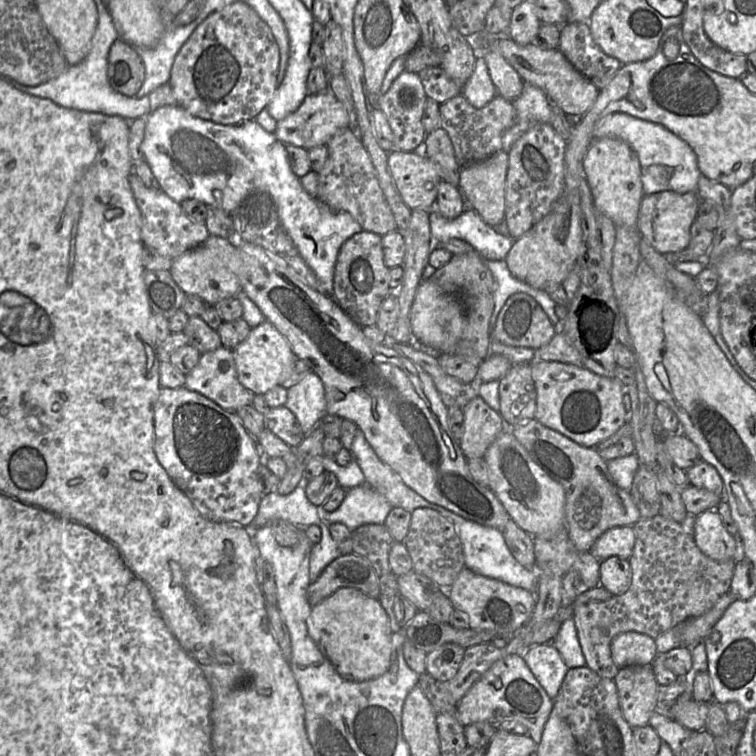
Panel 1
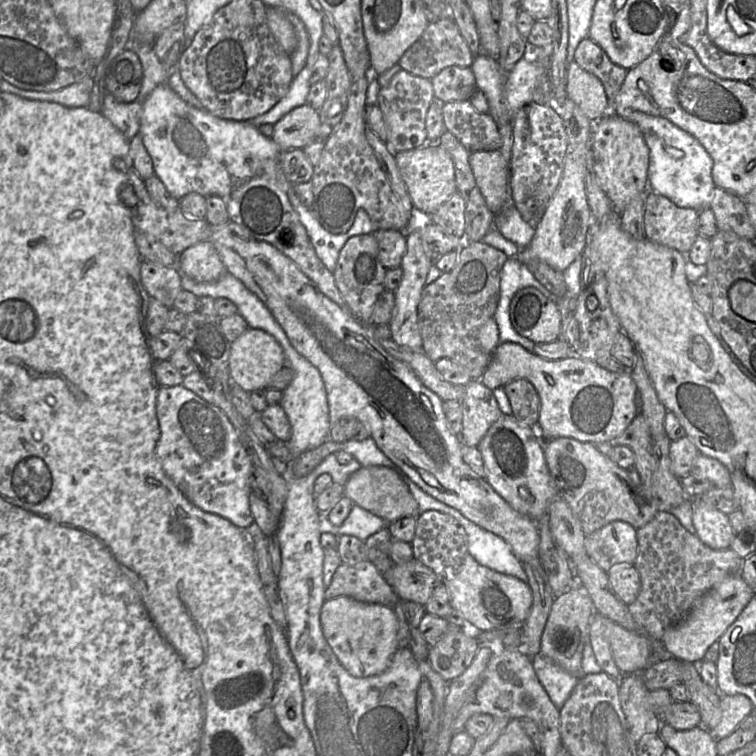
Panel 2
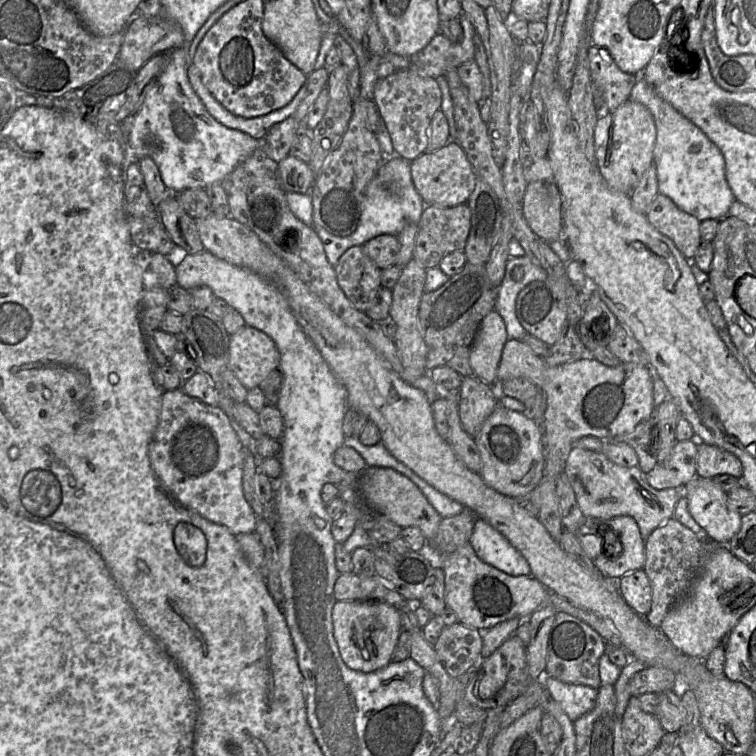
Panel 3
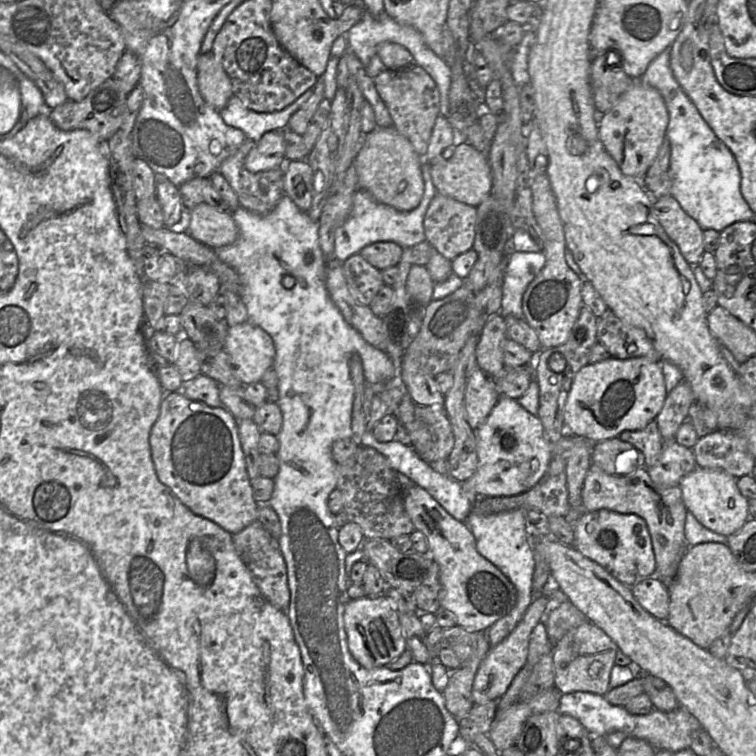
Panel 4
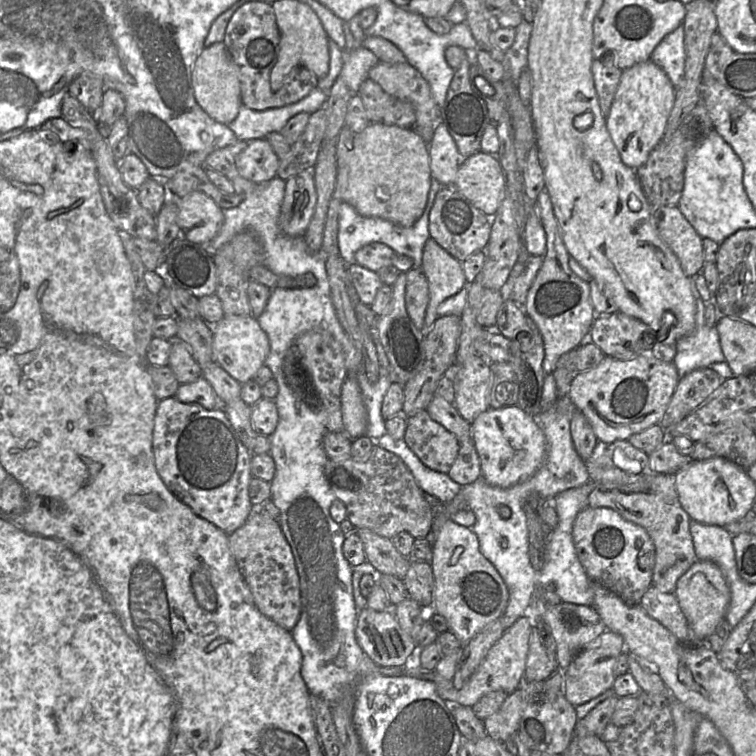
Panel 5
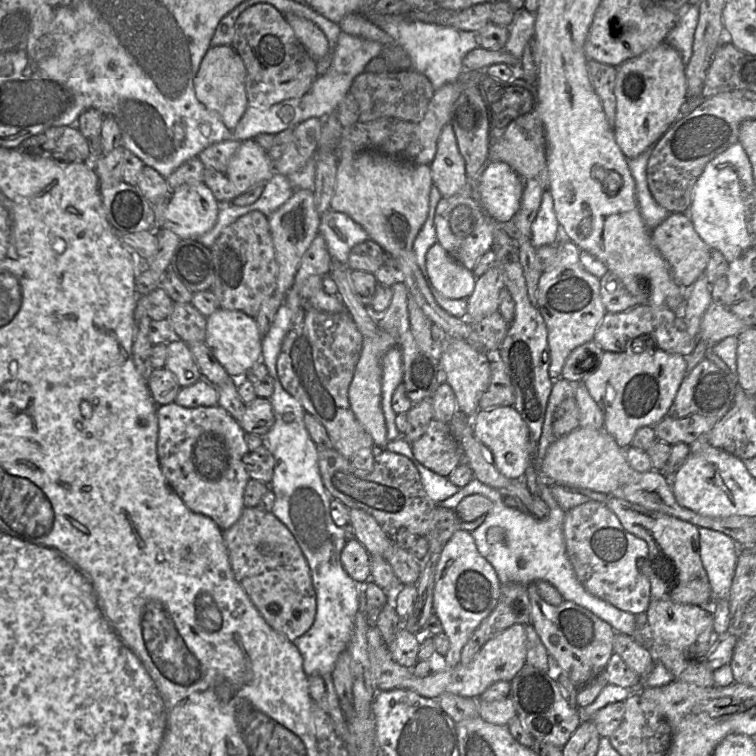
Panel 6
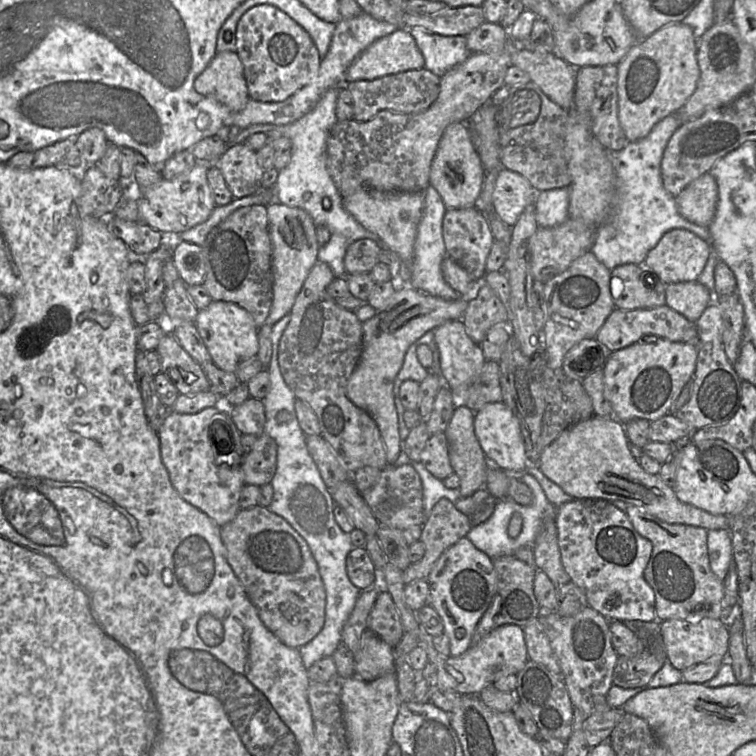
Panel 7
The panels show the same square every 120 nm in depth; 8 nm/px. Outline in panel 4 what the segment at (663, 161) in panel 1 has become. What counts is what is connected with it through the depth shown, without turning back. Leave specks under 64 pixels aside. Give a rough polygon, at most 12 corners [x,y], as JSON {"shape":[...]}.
{"shape":[[669,48],[638,81],[669,116],[671,195],[702,230],[754,213],[737,162],[676,81]]}

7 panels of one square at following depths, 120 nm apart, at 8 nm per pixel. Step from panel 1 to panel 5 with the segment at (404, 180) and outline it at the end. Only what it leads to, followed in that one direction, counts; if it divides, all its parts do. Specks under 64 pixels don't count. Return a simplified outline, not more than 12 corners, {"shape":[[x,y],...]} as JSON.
{"shape":[[498,157],[462,159],[453,187],[493,217],[506,195]]}

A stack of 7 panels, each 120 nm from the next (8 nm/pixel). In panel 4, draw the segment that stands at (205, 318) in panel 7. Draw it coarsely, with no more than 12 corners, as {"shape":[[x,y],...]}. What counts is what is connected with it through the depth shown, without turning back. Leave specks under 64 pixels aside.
{"shape":[[251,322],[227,327],[224,350],[242,385],[273,368],[274,343]]}

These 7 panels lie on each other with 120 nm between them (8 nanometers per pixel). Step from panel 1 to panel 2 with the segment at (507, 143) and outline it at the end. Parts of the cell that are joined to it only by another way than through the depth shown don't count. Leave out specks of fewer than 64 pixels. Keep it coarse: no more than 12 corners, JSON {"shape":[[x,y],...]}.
{"shape":[[485,54],[470,66],[498,129],[533,101],[547,67],[510,72]]}

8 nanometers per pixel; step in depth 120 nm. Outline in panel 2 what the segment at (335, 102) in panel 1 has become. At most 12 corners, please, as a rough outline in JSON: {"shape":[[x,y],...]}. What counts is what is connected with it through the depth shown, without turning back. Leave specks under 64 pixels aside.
{"shape":[[297,107],[273,125],[281,152],[322,138],[319,111]]}

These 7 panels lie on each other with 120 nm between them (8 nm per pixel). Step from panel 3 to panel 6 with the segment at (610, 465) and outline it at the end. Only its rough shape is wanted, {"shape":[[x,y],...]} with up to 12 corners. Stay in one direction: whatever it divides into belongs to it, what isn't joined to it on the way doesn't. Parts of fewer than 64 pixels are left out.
{"shape":[[621,498],[605,504],[648,544],[651,600],[714,614],[698,527]]}

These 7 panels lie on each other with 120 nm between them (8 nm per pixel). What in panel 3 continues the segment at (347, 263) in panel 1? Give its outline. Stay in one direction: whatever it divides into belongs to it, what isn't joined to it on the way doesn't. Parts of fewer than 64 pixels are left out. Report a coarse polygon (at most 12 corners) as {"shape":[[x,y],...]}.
{"shape":[[364,245],[335,266],[340,288],[367,312],[381,288],[382,269]]}

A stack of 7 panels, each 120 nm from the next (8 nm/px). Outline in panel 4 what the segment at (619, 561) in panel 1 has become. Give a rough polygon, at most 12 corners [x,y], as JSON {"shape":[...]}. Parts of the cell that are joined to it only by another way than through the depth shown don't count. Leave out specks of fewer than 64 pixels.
{"shape":[[657,577],[631,587],[640,606],[656,619],[669,615],[669,588]]}

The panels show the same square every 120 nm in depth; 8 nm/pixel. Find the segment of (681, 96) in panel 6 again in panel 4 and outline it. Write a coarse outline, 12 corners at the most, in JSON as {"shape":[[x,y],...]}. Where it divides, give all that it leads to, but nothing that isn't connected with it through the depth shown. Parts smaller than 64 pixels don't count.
{"shape":[[635,81],[607,113],[599,139],[640,180],[668,121],[661,94]]}

